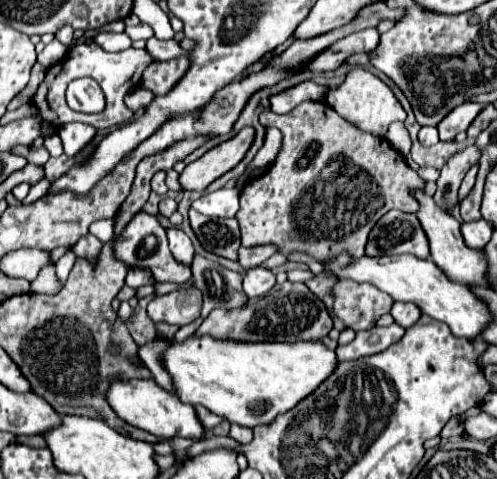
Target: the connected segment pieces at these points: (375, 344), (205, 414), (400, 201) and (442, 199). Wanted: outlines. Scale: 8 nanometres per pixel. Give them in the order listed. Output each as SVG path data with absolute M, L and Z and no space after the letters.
M391 324L391 326L375 326L373 330L365 330L365 332L357 332L357 338L347 345L339 345L335 353L339 361L357 360L363 356L371 356L371 354L379 354L383 350L387 350L391 344L395 344L397 340L401 340L405 334L405 328L399 324Z
M197 406L195 410L197 410L197 416L199 416L199 420L201 420L201 424L205 426L205 430L207 430L207 432L211 432L217 424L221 424L221 422L223 422L223 416L213 414L213 412L211 412L211 410L207 410L205 406Z
M303 102L289 114L281 116L267 110L259 118L261 124L279 128L283 142L275 162L257 178L247 180L241 190L241 208L235 218L241 226L243 246L273 244L287 260L293 252L303 252L323 266L341 252L347 252L357 260L363 256L371 228L383 214L393 208L403 212L419 210L413 190L423 190L425 182L407 166L403 154L397 152L385 138L373 138L371 134L355 130L355 126L347 124L325 102Z
M471 144L459 152L455 152L449 162L441 168L441 176L437 180L437 192L433 194L433 200L439 208L445 212L451 212L453 206L459 204L459 186L469 170L469 166L477 164L479 160L479 150Z

